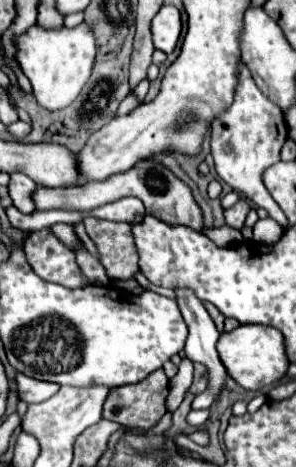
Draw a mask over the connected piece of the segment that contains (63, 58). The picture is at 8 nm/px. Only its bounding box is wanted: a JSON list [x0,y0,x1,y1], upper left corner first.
[17,24,95,110]

